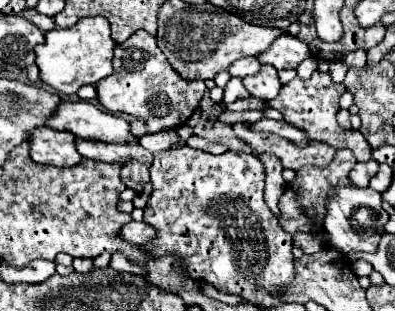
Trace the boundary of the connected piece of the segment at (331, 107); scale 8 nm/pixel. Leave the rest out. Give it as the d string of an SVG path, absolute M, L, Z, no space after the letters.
M314 72L310 80L300 80L300 78L294 78L292 82L288 82L286 86L282 86L280 94L268 102L270 108L276 108L278 112L284 114L284 120L296 128L302 128L308 132L308 136L312 140L318 140L318 142L326 142L334 148L350 148L354 154L356 154L356 160L358 162L364 162L370 158L372 154L372 148L368 146L366 138L362 136L360 130L344 130L340 128L340 124L336 122L336 112L340 110L338 106L338 100L340 96L346 92L346 86L344 84L336 84L330 80L330 74L328 72Z

